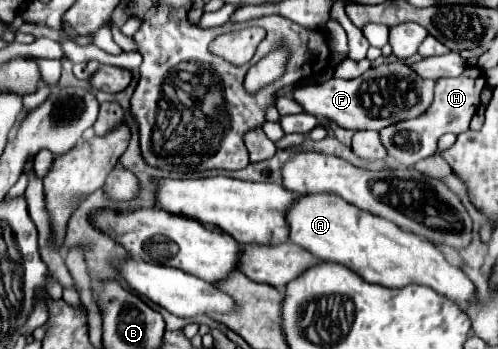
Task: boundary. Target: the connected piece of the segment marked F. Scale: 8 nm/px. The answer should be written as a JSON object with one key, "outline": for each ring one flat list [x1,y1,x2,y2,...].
{"outline":[[389,62,367,70,353,80,331,78,323,84,295,86,291,90,293,100,311,116,323,116,349,130,381,130,389,124,419,116,433,102,435,80,425,80,415,74,407,64]]}

